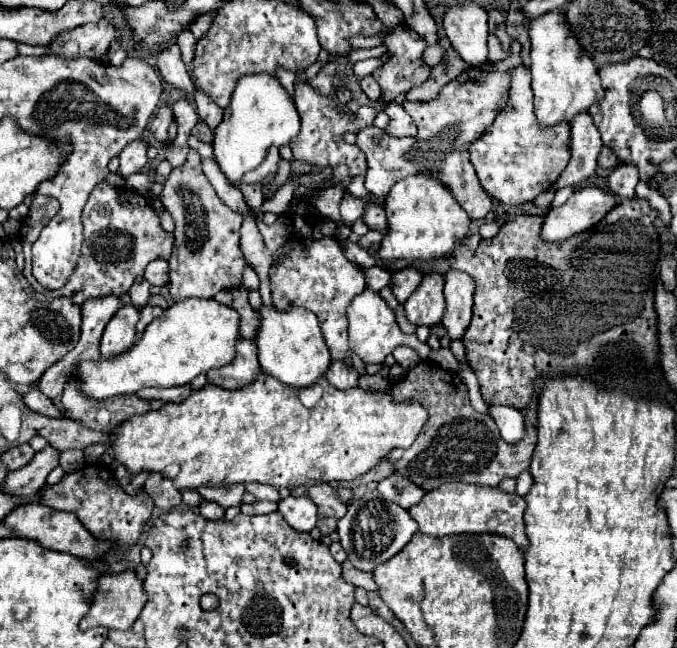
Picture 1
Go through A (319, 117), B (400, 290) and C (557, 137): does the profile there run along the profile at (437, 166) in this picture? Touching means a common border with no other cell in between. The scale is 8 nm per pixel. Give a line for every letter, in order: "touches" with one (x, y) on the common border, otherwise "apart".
A: touches (364, 155)
B: apart
C: touches (476, 174)

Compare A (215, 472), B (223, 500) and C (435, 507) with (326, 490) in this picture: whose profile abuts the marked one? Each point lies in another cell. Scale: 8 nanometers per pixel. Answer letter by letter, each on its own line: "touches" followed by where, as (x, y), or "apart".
A: touches (315, 483)
B: apart
C: apart

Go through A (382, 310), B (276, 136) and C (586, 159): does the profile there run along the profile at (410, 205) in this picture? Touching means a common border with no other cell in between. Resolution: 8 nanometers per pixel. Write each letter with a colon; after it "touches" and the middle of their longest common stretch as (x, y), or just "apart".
A: apart
B: apart
C: apart

